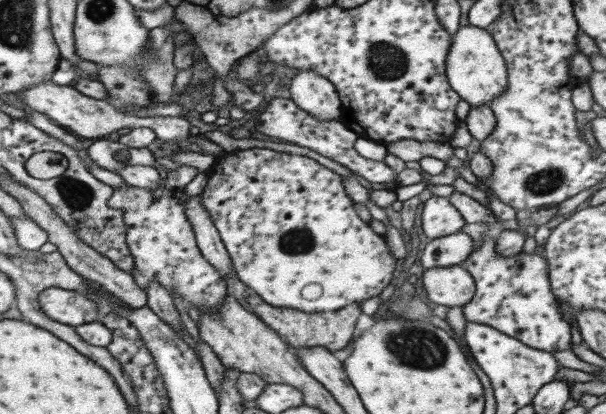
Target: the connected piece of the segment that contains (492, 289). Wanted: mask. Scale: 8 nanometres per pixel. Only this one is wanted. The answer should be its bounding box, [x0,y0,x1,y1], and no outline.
[461,232,571,352]

